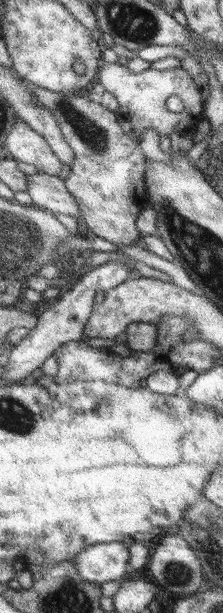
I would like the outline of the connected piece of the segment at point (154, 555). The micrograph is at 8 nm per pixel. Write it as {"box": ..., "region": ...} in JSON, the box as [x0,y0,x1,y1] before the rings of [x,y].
{"box":[150,530,204,595],"region":[[[168,530],[162,539],[158,540],[155,550],[150,552],[150,574],[155,583],[160,584],[175,595],[187,595],[202,589],[204,581],[203,568],[195,550],[182,538],[178,532]]]}

